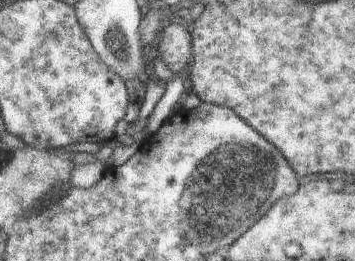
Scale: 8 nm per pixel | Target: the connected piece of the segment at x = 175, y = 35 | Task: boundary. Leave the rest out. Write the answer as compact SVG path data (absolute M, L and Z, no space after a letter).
M170 24L160 31L154 46L156 52L175 75L180 75L191 58L190 29L182 24Z

